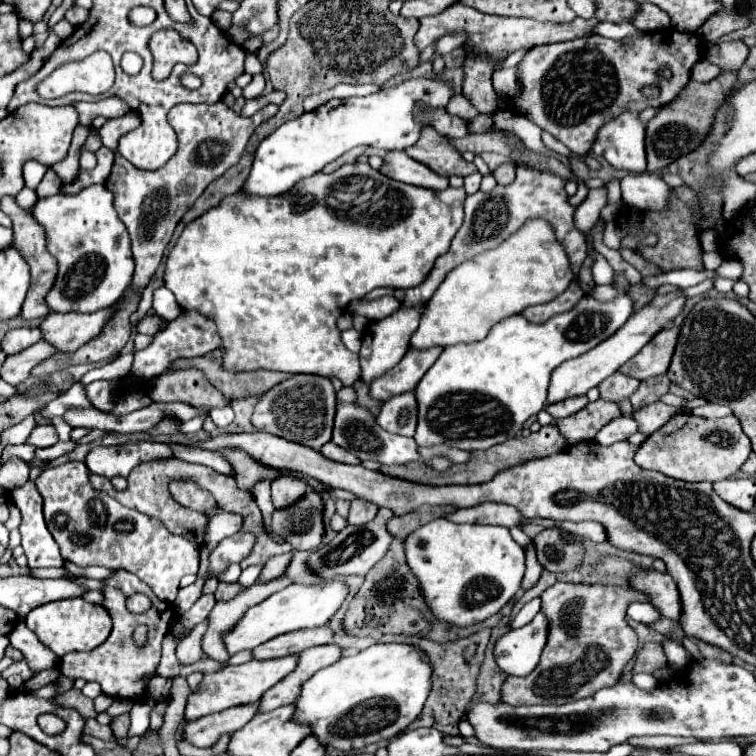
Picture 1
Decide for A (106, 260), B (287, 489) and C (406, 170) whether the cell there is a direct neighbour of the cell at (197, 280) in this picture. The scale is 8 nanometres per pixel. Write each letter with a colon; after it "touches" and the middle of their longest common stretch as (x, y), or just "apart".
A: apart
B: apart
C: touches (409, 183)

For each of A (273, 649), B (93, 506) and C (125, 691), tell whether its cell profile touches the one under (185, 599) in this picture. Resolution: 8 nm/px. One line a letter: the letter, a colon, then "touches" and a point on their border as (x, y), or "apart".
A: apart
B: touches (176, 595)
C: touches (175, 610)

